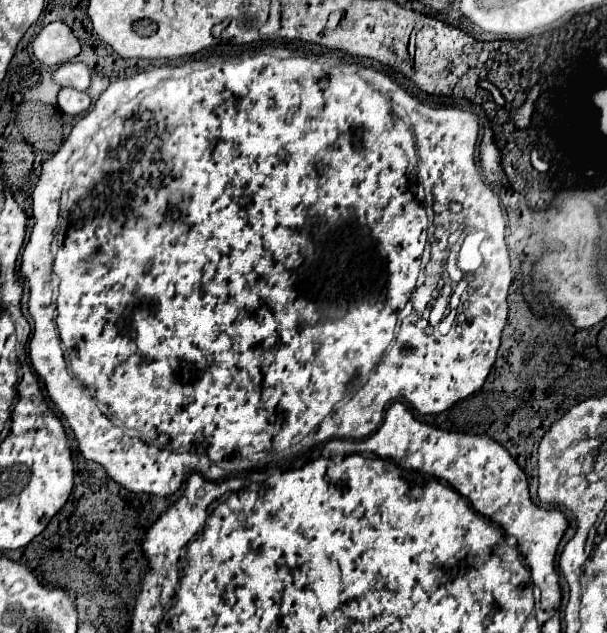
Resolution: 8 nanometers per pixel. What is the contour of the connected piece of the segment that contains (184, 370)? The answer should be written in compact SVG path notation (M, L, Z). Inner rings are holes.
M220 41L220 42L219 42L219 43L218 43L218 44L216 44L216 45L214 45L214 46L217 46L217 45L220 45L220 49L221 49L221 50L222 50L222 51L220 51L220 52L218 52L218 51L217 51L217 54L215 54L215 55L212 55L212 56L210 56L210 58L208 58L208 59L206 59L206 60L193 60L193 59L192 59L192 60L189 60L189 61L187 61L187 62L186 62L186 63L184 63L184 64L182 64L182 65L175 65L175 66L174 66L174 65L173 65L173 64L170 64L170 61L172 61L172 60L169 60L169 59L160 59L160 60L158 60L158 62L157 62L157 65L154 65L154 63L153 63L153 60L151 60L151 61L145 61L145 59L138 59L138 60L137 60L137 59L122 59L122 58L119 58L119 57L117 57L117 59L116 59L116 60L115 60L115 64L123 64L123 74L121 74L121 76L119 76L119 78L117 78L117 80L115 80L115 81L114 81L114 82L112 82L112 83L111 83L111 86L109 86L109 88L107 88L107 90L105 90L105 92L103 92L103 94L101 94L101 96L99 96L99 100L97 100L97 102L95 102L95 106L93 106L93 108L91 108L91 110L89 110L89 112L87 112L87 114L85 114L85 118L81 118L81 120L79 120L79 122L77 122L77 124L75 124L75 126L73 126L73 130L71 130L71 134L69 134L69 138L73 138L73 146L77 146L77 150L75 150L75 148L71 148L71 144L65 144L65 142L63 142L63 146L61 146L61 150L59 150L59 152L57 152L57 154L53 154L53 156L51 156L51 158L49 158L49 160L47 160L47 162L45 162L45 164L43 164L43 170L41 170L41 176L39 176L39 182L37 182L37 186L35 186L35 190L33 190L33 216L35 216L35 220L37 220L37 222L35 222L35 228L33 228L33 232L31 232L31 238L29 238L29 242L27 242L27 246L25 246L25 250L23 250L23 256L21 256L21 276L23 276L23 278L25 278L25 280L27 280L27 282L29 282L29 312L31 312L31 316L33 316L33 336L31 336L31 342L29 342L29 358L31 358L31 364L33 364L33 368L35 368L35 372L37 372L37 376L39 376L39 378L41 378L41 380L43 380L43 384L45 384L45 388L47 388L47 394L49 394L49 398L51 398L51 400L53 400L53 404L55 404L55 408L57 408L57 410L59 410L59 412L61 412L61 414L63 414L63 418L65 418L65 420L67 420L67 424L69 424L69 426L71 426L71 430L73 430L73 432L75 432L75 436L77 436L77 440L79 440L79 448L81 448L81 452L83 452L83 456L85 456L85 458L87 458L87 460L91 460L91 462L97 462L97 464L101 464L101 466L103 466L103 468L105 468L105 470L107 470L107 474L109 474L109 476L111 476L111 478L113 478L113 480L115 480L115 482L117 482L117 484L121 484L121 486L123 486L123 488L127 488L127 490L129 490L129 492L145 492L145 494L157 494L157 496L171 496L171 494L173 494L173 492L177 492L177 490L179 490L179 486L181 486L181 484L183 484L183 480L185 480L185 478L187 478L187 476L189 476L189 474L191 474L191 472L201 472L201 474L203 474L203 476L205 476L205 478L209 478L209 480L221 480L221 478L225 478L225 476L227 476L227 472L225 472L225 470L223 470L223 468L219 468L219 466L217 466L217 464L213 464L213 462L221 462L221 460L229 460L229 458L235 458L235 456L239 456L239 458L247 458L247 460L261 460L261 458L265 458L265 456L267 456L267 454L271 454L271 452L277 452L277 450L283 450L283 448L289 448L289 446L293 446L293 444L297 444L297 442L299 442L299 440L301 440L301 438L303 438L303 436L307 436L307 434L309 434L309 432L311 432L311 430L313 430L313 428L317 428L317 424L319 424L319 422L321 422L321 424L319 424L319 442L325 442L325 440L329 440L329 438L365 438L365 436L369 436L369 434L373 434L373 432L375 432L375 430L377 430L377 428L379 428L379 426L381 426L381 422L383 422L383 410L385 410L385 408L387 408L387 406L389 406L389 404L391 404L391 402L397 402L397 400L399 400L399 402L403 402L403 404L407 404L407 406L409 406L409 408L413 408L413 410L417 410L417 412L419 412L419 414L441 414L441 412L445 412L445 410L447 410L447 408L451 408L451 406L453 406L453 404L455 404L455 402L459 402L459 400L465 400L465 398L467 398L467 396L471 396L471 394L473 394L473 392L477 392L477 390L479 390L479 388L481 388L481 386L483 386L483 382L485 382L485 378L487 378L487 374L489 374L489 372L491 372L491 368L493 368L493 364L495 364L495 356L497 356L497 350L499 350L499 344L501 344L501 332L503 332L503 326L505 326L505 320L507 320L507 292L509 292L509 286L511 286L511 264L509 264L509 254L507 254L507 246L505 246L505 216L503 216L503 212L501 212L501 203L500 203L500 198L499 198L499 196L498 196L498 194L497 194L497 193L495 193L495 192L494 192L494 191L493 191L493 189L492 189L492 188L491 188L491 187L490 187L490 186L489 186L489 185L488 185L488 184L485 184L485 182L483 182L483 176L482 176L482 174L479 174L479 168L477 168L477 164L475 164L475 142L477 142L477 134L479 134L479 126L477 126L477 116L475 116L475 114L474 114L474 113L473 113L473 112L471 112L471 111L470 111L470 110L463 110L463 109L461 109L461 108L457 108L457 107L452 107L452 106L440 106L440 107L432 107L432 106L431 106L431 105L430 105L430 104L427 104L427 103L422 103L422 104L421 104L421 101L419 101L419 100L418 100L418 99L417 99L417 98L416 98L416 97L414 97L414 96L412 96L412 95L411 95L411 94L409 94L409 93L408 93L408 92L407 92L407 91L406 91L406 90L404 90L404 89L403 89L403 88L402 88L402 87L401 87L401 86L399 86L399 85L398 85L398 84L397 84L397 83L395 83L395 82L394 82L394 81L392 81L392 80L391 80L391 79L390 79L390 78L389 78L389 77L387 77L387 76L385 76L385 75L383 75L383 73L381 73L381 72L379 72L379 71L376 71L376 70L375 70L375 69L372 69L372 68L369 68L369 67L363 67L363 66L360 66L360 65L357 65L357 64L348 64L348 63L343 63L343 62L341 62L341 61L339 61L339 60L337 60L337 59L334 59L334 58L330 58L330 66L329 66L329 59L328 59L328 58L327 58L327 57L326 57L326 56L324 56L324 55L320 55L320 56L319 56L319 57L316 57L316 58L315 58L315 57L311 57L311 56L308 56L308 57L307 57L307 56L302 56L302 55L301 55L301 54L299 54L299 53L298 53L298 52L297 52L297 51L294 51L294 50L292 50L292 49L289 49L289 48L286 48L286 47L282 47L282 48L274 48L274 47L273 47L273 48L272 48L272 47L270 47L270 48L267 48L267 50L265 50L265 51L262 51L262 50L259 50L259 49L253 49L253 48L252 48L252 44L250 44L250 47L249 47L249 44L237 44L237 45L241 45L241 46L242 46L242 47L243 47L243 53L240 53L240 49L239 49L239 52L238 52L238 51L235 51L235 49L234 49L234 52L233 52L233 51L232 51L232 44L231 44L231 52L230 52L230 53L228 53L228 51L229 51L229 50L228 50L228 49L229 49L229 48L228 48L228 43L230 43L230 42L225 42L225 43L224 43L224 41ZM143 136L161 136L161 144L159 144L159 154L157 154L157 152L155 152L155 154L153 154L153 148L151 148L151 150L143 150ZM469 218L471 218L471 228L475 228L475 230L485 230L485 232L487 232L487 258L485 258L485 260L483 260L483 264L481 264L481 266L479 266L479 268L477 268L477 270L475 270L475 274L473 274L473 276L475 276L475 278L473 278L473 280L471 280L471 282L469 282L469 286L467 286L467 290L465 290L465 292L463 292L463 296L461 296L461 304L459 304L459 308L457 308L457 316L455 316L455 322L453 322L453 326L451 326L451 332L450 332L450 330L449 330L449 332L447 332L447 333L449 333L449 334L447 334L447 336L443 336L443 335L446 335L446 334L439 334L439 332L437 332L437 330L435 330L435 332L433 332L433 336L427 336L427 334L425 334L425 332L423 332L423 330L419 330L419 328L417 328L417 326L415 326L415 318L411 318L411 320L413 320L413 322L409 322L409 324L413 324L413 326L411 326L411 328L413 328L413 330L409 330L409 332L407 332L407 330L403 330L403 332L399 332L399 334L397 334L397 338L395 338L395 324L397 324L397 314L399 314L399 310L401 310L401 308L403 308L403 306L405 306L405 304L407 304L407 300L409 300L409 296L411 296L411 292L413 292L413 290L415 290L415 280L417 280L417 274L419 274L419 266L421 266L421 254L423 254L423 248L425 248L425 244L426 244L426 243L428 243L428 242L429 242L429 243L430 243L430 245L431 245L431 247L432 247L432 251L431 251L431 252L432 252L432 256L433 256L433 255L434 255L434 257L435 257L435 256L436 256L436 254L437 254L437 256L438 256L438 260L439 260L439 261L444 261L444 260L446 260L446 259L447 259L447 256L448 256L448 253L446 253L446 249L447 249L447 247L448 247L448 244L449 244L449 242L448 242L448 238L449 238L449 236L450 236L450 234L455 234L455 233L456 233L456 231L457 231L457 230L461 230L461 228L465 228L465 226L467 226L467 224L469 224ZM63 225L65 225L65 234L63 234L63 242L61 242L61 244L59 244L59 252L57 252L57 250L58 250L58 244L57 244L57 240L56 240L56 237L55 237L55 236L56 236L56 233L58 233L58 232L59 232L59 230L60 230L60 227L62 227L62 226L63 226ZM335 226L347 226L347 230L355 230L355 232L331 232L331 230L335 230ZM345 396L350 396L350 399L351 399L351 400L347 400L347 402L345 402L345 404L337 404L337 402L339 402L339 400L343 400L343 398L345 398ZM181 446L193 446L193 448L201 448L201 452L205 452L205 454L207 454L207 456L209 456L209 458L211 458L211 460L213 460L213 462L211 462L211 460L209 460L209 458L207 458L207 456L193 456L193 454L177 454L177 452L169 452L169 448L173 448L173 450L177 450L177 448L181 448Z

